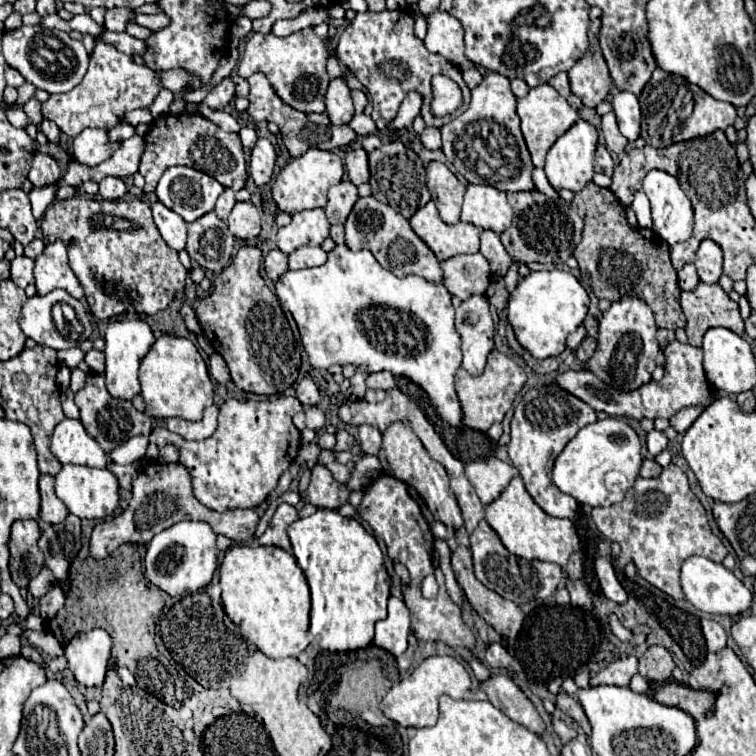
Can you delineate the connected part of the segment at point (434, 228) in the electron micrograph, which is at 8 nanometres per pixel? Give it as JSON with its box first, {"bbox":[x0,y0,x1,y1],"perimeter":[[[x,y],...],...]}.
{"bbox":[410,200,480,262],"perimeter":[[[432,200],[410,218],[410,224],[440,262],[458,254],[474,254],[480,248],[480,230],[468,222],[458,222],[452,226],[442,222]]]}

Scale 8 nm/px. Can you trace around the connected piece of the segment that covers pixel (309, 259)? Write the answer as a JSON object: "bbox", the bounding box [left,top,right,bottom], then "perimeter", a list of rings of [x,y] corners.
{"bbox":[290,246,326,270],"perimeter":[[[300,246],[290,254],[290,270],[320,266],[326,262],[326,252],[320,246]]]}

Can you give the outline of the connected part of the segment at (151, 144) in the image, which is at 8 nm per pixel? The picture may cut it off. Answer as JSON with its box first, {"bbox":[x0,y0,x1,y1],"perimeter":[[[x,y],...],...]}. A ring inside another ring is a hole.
{"bbox":[140,114,246,194],"perimeter":[[[170,114],[170,116],[158,118],[154,120],[154,126],[152,130],[148,130],[144,140],[146,140],[146,150],[142,154],[140,174],[146,178],[146,186],[144,186],[146,194],[150,194],[156,188],[160,174],[164,174],[164,170],[170,166],[190,166],[190,168],[202,170],[214,176],[222,186],[228,186],[234,190],[242,190],[246,184],[246,162],[242,154],[240,136],[220,130],[214,122],[210,122],[204,116]],[[218,152],[220,152],[220,160],[218,160]]]}

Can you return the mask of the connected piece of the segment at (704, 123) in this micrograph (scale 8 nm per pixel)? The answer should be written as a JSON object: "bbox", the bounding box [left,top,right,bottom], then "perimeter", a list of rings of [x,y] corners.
{"bbox":[640,68,736,148],"perimeter":[[[660,68],[640,94],[642,108],[642,138],[652,148],[666,148],[670,144],[708,136],[714,130],[726,130],[736,120],[736,108],[730,102],[722,102],[706,94],[702,88],[686,82],[682,76],[668,74]]]}

